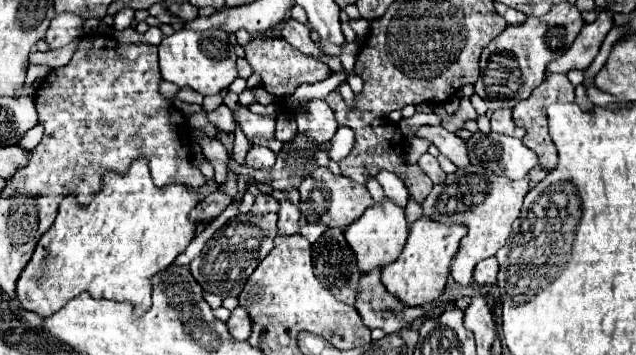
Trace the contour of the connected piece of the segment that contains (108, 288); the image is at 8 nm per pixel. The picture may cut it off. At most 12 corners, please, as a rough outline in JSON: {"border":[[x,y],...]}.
{"border":[[146,160],[62,200],[16,282],[42,318],[88,292],[152,304],[196,192]]}

